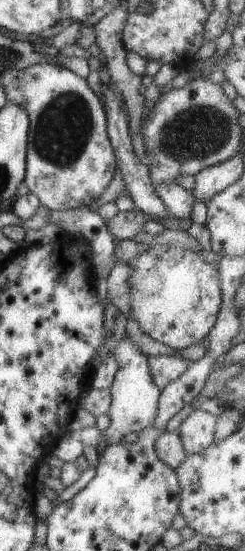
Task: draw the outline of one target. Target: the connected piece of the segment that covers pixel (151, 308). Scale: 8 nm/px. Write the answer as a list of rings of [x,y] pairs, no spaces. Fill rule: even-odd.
[[[169,245],[150,247],[131,260],[130,315],[141,333],[171,347],[175,353],[201,342],[213,327],[221,303],[221,288],[217,266],[206,262],[197,252]]]

